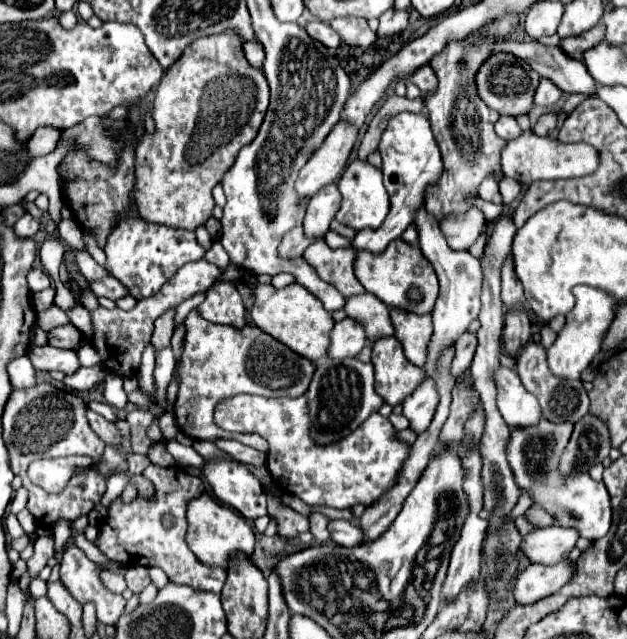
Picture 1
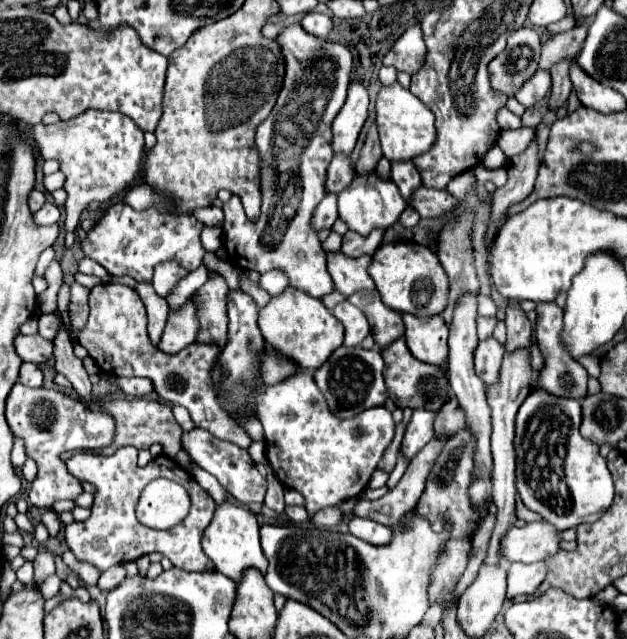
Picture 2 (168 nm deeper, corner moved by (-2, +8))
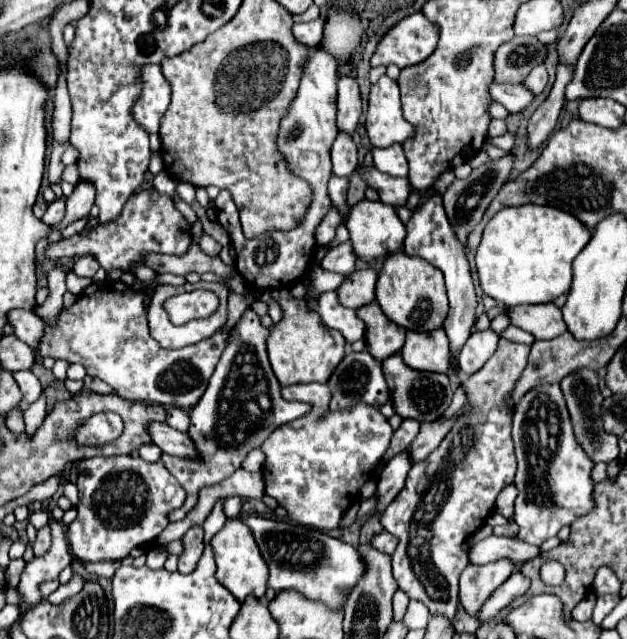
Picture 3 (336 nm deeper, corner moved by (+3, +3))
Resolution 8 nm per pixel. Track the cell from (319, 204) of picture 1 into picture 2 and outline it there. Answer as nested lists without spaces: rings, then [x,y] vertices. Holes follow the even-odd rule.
[[[336,154],[326,172],[326,184],[324,184],[326,194],[340,194],[352,182],[352,176],[354,176],[352,160]]]

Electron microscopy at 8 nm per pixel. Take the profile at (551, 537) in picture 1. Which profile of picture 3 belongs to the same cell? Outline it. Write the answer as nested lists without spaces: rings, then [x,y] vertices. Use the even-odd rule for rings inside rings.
[[[487,537],[479,543],[475,543],[469,551],[469,563],[471,565],[485,565],[491,561],[497,561],[501,557],[509,557],[513,563],[519,561],[529,561],[535,555],[539,555],[539,547],[523,543],[515,537]]]

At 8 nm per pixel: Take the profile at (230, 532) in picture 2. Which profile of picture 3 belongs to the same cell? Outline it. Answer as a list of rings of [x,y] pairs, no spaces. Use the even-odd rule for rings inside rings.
[[[229,519],[225,523],[225,527],[211,539],[213,551],[215,551],[215,563],[217,563],[217,581],[231,593],[235,595],[237,601],[245,601],[249,595],[263,599],[265,591],[267,591],[267,563],[263,561],[259,547],[255,543],[255,539],[251,537],[251,531],[247,531],[247,527],[239,521],[239,519]]]

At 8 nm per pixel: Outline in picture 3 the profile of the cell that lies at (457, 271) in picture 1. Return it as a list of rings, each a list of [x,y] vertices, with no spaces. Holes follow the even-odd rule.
[[[399,143],[385,149],[379,149],[379,147],[373,149],[373,163],[383,173],[389,173],[395,177],[407,177],[407,159]]]

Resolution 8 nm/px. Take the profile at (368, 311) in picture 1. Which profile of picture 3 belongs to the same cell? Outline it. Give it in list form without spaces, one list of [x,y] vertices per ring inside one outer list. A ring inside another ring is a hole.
[[[373,301],[361,309],[357,309],[357,315],[365,321],[365,341],[367,341],[367,351],[379,359],[385,361],[389,355],[395,355],[401,351],[405,343],[405,329],[397,327],[391,323],[381,307]]]

